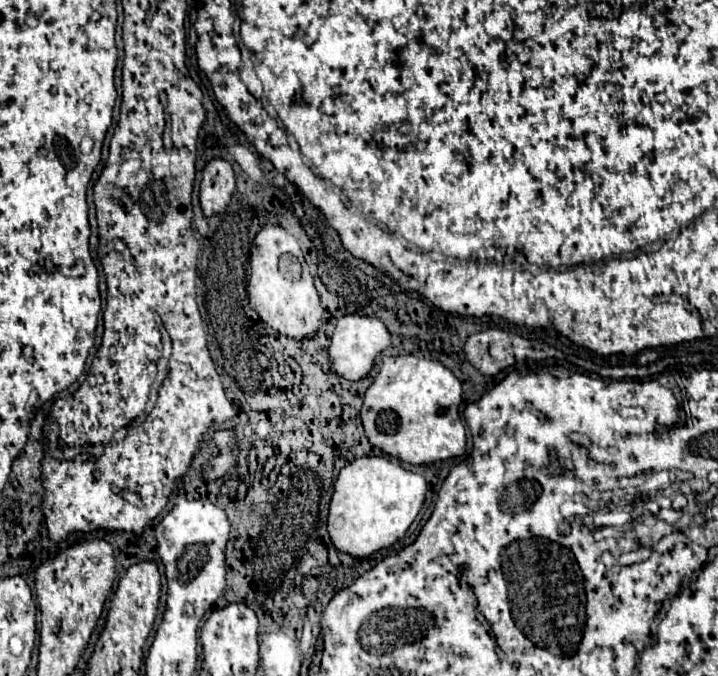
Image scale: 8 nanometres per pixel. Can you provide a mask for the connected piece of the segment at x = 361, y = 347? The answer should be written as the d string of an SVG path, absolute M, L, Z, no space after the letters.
M345 315L337 321L331 347L329 347L329 357L331 357L333 369L341 377L349 381L359 381L371 371L371 367L375 365L375 359L389 347L391 347L391 335L381 319L367 317L367 315Z

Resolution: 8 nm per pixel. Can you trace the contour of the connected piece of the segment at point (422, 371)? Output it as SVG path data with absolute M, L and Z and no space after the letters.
M399 355L383 357L375 383L367 389L361 421L367 439L391 457L425 465L465 453L465 427L459 419L461 383L439 361Z

